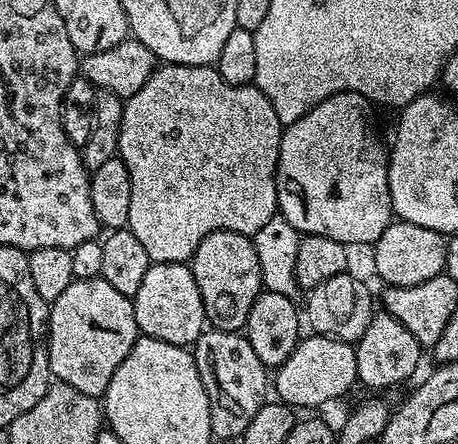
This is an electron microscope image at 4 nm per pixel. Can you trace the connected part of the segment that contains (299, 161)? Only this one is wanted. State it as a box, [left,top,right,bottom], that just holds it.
[277,92,395,244]

